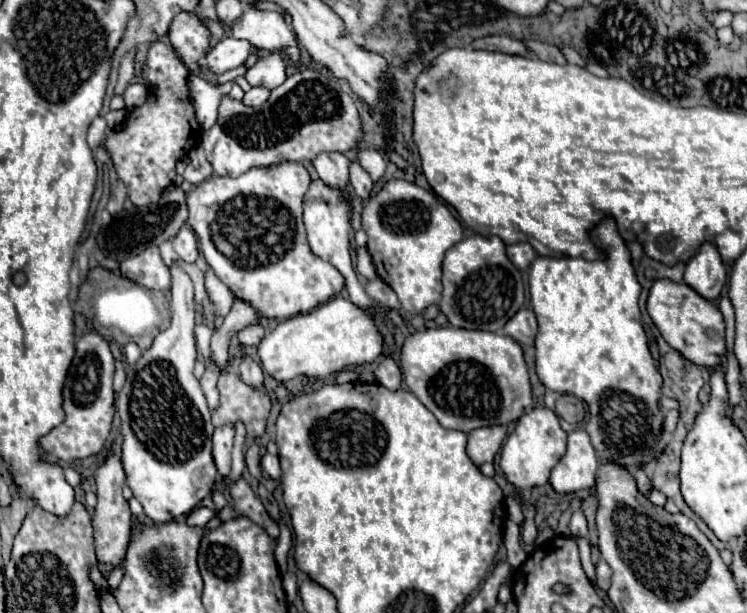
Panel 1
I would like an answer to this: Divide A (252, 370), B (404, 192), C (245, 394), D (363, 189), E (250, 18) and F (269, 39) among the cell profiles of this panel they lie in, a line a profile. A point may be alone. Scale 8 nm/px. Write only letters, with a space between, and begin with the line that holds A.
A
B
C
D
E F

